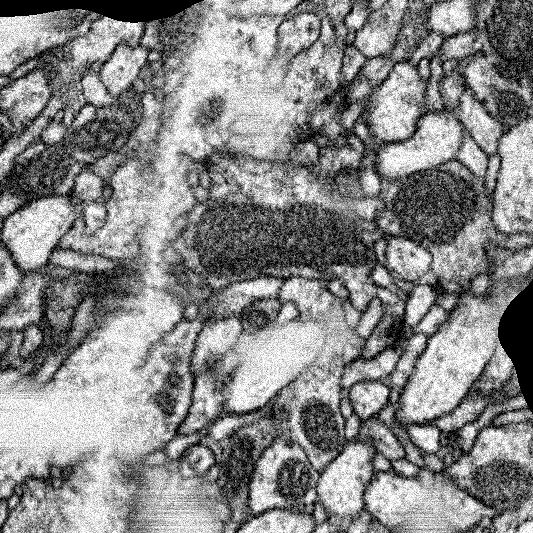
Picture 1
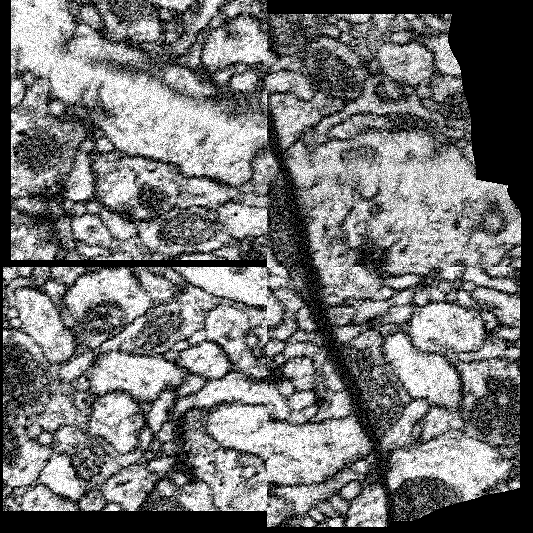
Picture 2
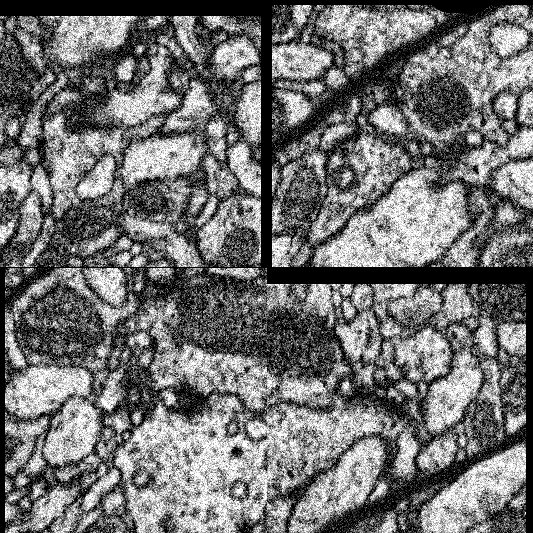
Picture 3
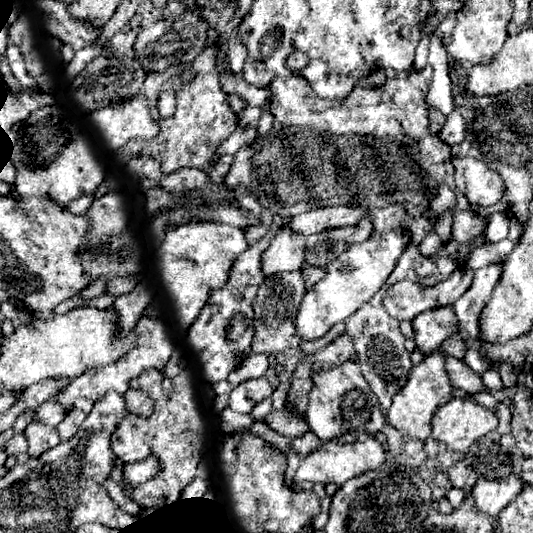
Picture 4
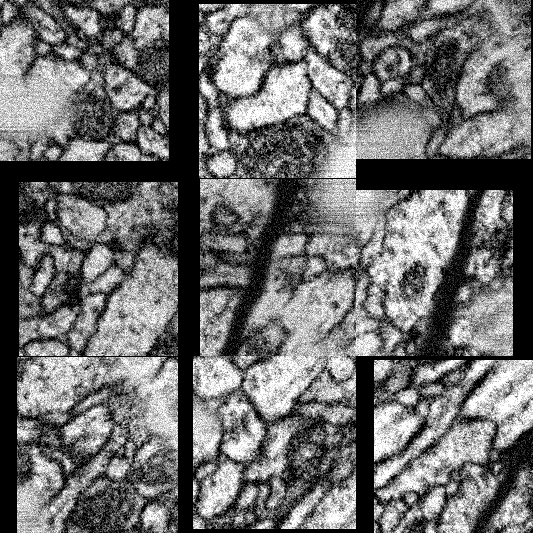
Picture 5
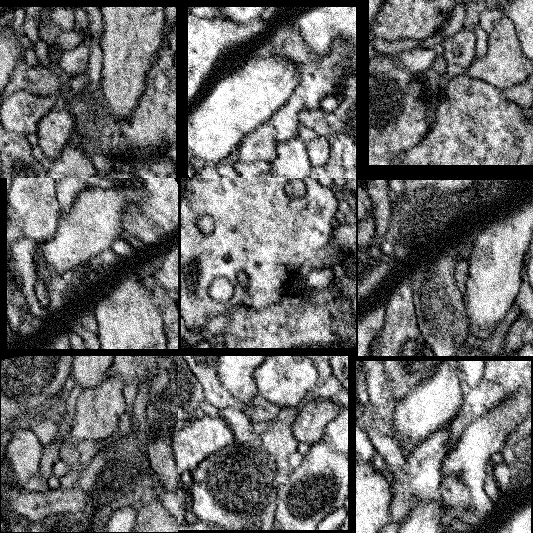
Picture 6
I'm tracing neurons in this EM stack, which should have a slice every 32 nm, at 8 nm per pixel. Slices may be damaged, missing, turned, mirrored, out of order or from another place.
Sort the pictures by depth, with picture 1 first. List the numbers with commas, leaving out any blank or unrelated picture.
1, 5, 4, 2, 3, 6

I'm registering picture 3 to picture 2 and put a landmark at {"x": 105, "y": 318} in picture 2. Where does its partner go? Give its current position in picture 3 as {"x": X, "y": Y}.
{"x": 519, "y": 389}

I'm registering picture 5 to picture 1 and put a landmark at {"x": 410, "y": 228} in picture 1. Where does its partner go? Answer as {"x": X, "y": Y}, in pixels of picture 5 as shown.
{"x": 83, "y": 186}

